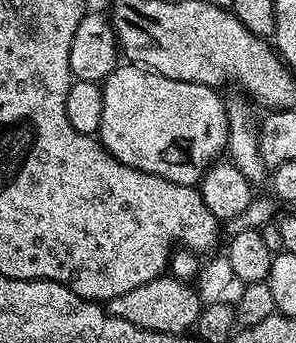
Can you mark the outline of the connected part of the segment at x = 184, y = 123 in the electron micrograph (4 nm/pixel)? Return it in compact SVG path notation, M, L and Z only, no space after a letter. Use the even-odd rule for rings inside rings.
M125 62L103 81L101 93L103 118L96 135L116 160L135 170L197 186L217 155L226 151L229 123L226 101L218 89L163 78L163 74Z

